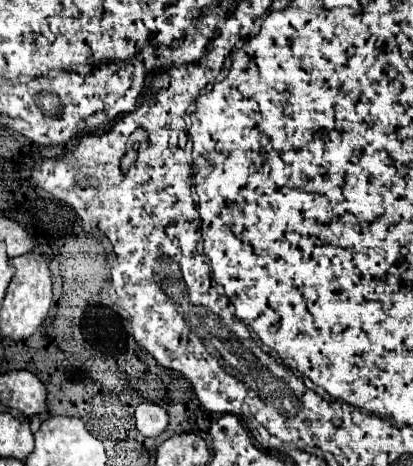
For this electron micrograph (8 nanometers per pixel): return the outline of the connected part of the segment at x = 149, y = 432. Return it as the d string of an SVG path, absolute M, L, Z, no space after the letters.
M142 402L138 404L136 412L134 412L134 418L136 418L136 428L142 436L160 436L166 426L168 426L168 414L162 406L158 404L150 404L150 402Z

